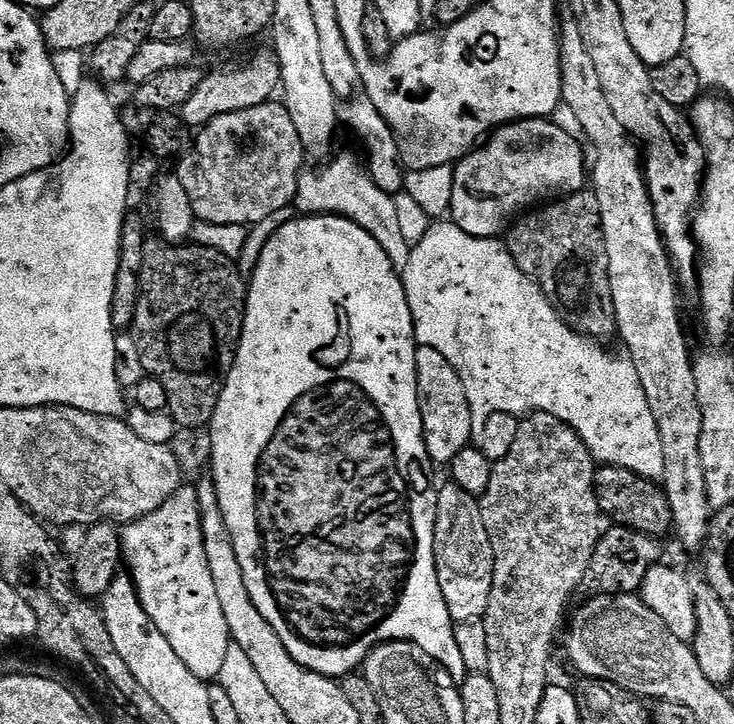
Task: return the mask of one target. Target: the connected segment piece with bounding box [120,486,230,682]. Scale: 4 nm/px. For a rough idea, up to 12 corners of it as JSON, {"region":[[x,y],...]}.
{"region":[[195,487],[125,523],[142,606],[199,680],[230,633]]}

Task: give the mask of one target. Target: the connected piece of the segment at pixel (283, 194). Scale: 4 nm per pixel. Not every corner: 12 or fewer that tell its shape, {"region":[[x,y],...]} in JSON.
{"region":[[283,103],[205,124],[179,157],[197,221],[293,207],[306,149]]}

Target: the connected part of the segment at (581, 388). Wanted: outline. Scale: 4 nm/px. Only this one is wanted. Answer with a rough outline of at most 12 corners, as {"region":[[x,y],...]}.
{"region":[[432,222],[401,280],[471,422],[562,418],[664,479],[632,361],[498,238]]}

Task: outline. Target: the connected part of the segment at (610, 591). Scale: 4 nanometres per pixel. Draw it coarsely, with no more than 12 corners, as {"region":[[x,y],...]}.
{"region":[[605,527],[586,566],[589,597],[639,593],[657,537]]}

